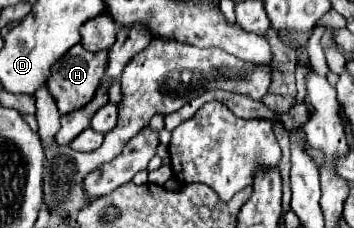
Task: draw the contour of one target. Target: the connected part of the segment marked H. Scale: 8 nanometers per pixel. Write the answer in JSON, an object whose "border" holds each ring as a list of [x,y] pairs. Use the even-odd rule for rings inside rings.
{"border":[[[75,45],[63,55],[53,67],[51,67],[51,81],[47,81],[53,99],[57,101],[57,107],[61,115],[71,113],[75,109],[81,109],[91,101],[95,95],[95,89],[99,87],[99,81],[103,79],[103,69],[107,67],[107,51],[85,51],[81,45]]]}

